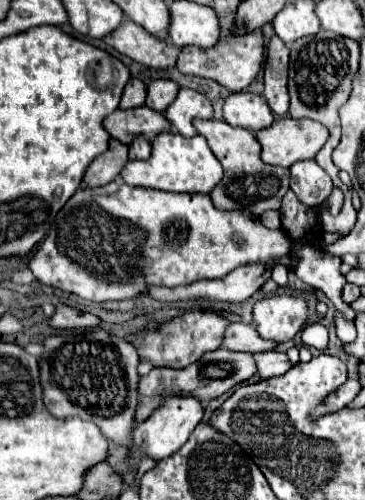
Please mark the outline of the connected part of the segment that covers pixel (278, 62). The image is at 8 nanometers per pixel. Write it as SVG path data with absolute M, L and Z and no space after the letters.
M275 36L269 40L269 56L265 66L265 98L275 116L287 116L289 92L287 92L287 70L289 70L289 48Z

